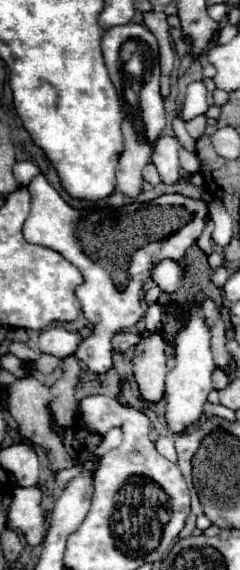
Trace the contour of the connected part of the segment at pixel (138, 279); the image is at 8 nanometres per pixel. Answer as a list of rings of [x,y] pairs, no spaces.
[[[43,174],[35,176],[27,188],[31,192],[31,214],[23,224],[25,240],[31,244],[41,244],[45,248],[59,252],[83,274],[83,284],[75,290],[75,294],[81,302],[85,316],[93,322],[93,334],[87,336],[79,344],[75,356],[81,362],[85,362],[93,372],[97,372],[97,374],[107,372],[113,366],[113,362],[111,362],[113,334],[121,328],[135,326],[143,318],[143,314],[145,314],[143,312],[143,294],[145,294],[143,286],[145,286],[145,282],[151,278],[153,268],[161,260],[179,262],[185,256],[185,250],[199,238],[199,234],[205,228],[203,218],[207,214],[207,204],[203,200],[193,200],[193,198],[187,198],[181,194],[163,194],[131,214],[127,214],[125,210],[107,212],[107,208],[97,208],[95,212],[85,214],[83,210],[69,206]]]

